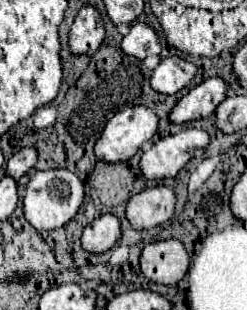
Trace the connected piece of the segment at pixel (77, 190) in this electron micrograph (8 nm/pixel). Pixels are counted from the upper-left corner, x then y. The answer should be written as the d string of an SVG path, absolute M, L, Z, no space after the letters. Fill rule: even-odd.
M51 168L45 172L37 172L25 188L23 214L25 214L27 222L37 230L61 228L77 216L77 212L83 204L83 196L85 196L83 182L79 180L79 176L75 172L69 172L65 168Z

